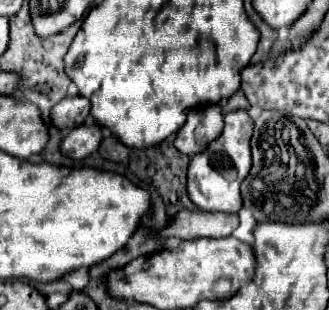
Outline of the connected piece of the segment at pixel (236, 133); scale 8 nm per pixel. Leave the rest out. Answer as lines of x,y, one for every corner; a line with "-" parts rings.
238,109
224,115
224,129
218,139
210,143
206,151
194,155
188,167
188,197
190,201
202,211
224,211
224,213
238,213
242,207
240,197
240,183
250,171
252,157
248,139
252,137
252,119
246,111

